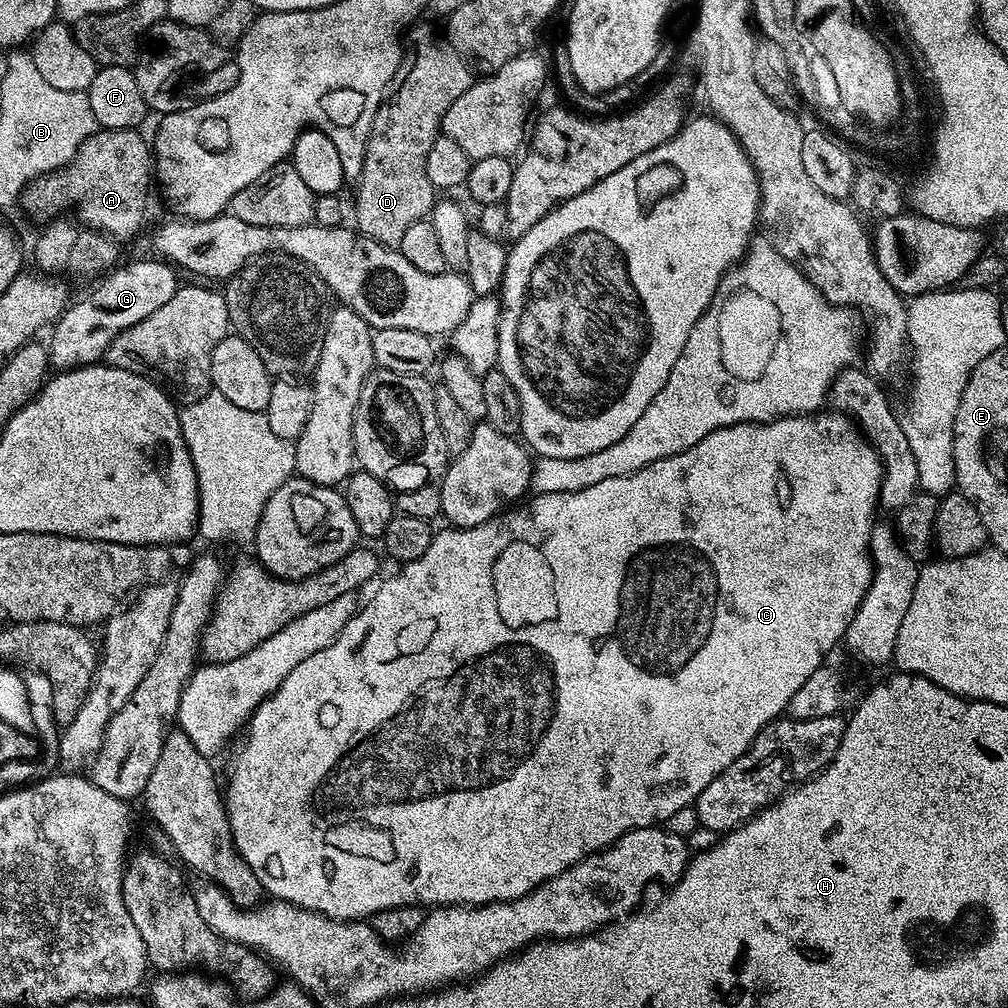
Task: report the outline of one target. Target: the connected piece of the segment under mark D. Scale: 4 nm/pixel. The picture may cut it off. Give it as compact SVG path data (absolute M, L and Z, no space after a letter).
M420 22L407 33L406 44L412 47L412 53L405 55L396 72L396 79L390 85L390 91L384 97L384 103L376 112L370 130L370 138L364 155L364 173L355 181L356 222L359 235L368 236L374 242L386 248L399 249L402 238L409 226L425 219L437 203L438 189L431 184L426 174L426 158L436 137L441 135L446 110L474 82L474 75L468 67L469 61L460 55L451 42L440 36L430 25Z

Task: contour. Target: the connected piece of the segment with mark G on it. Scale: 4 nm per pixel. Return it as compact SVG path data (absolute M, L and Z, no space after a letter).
M151 259L121 263L97 283L101 284L89 296L82 297L77 304L76 301L69 303L59 320L51 325L52 337L46 340L48 363L53 369L67 370L103 361L110 342L114 342L122 330L134 326L134 322L142 322L142 318L150 318L154 310L174 298L178 287L177 269L163 259Z

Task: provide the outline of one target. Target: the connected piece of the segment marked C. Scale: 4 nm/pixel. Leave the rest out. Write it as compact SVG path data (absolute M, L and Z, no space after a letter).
M839 410L824 411L777 416L775 420L751 424L731 424L706 434L706 438L690 446L690 450L662 458L634 474L606 478L606 482L586 486L586 490L577 492L542 492L533 495L529 504L521 503L473 528L448 526L445 532L437 531L430 546L426 546L426 554L422 554L422 558L407 561L401 567L404 569L397 576L390 577L369 598L368 605L365 608L363 605L350 618L350 622L342 626L342 634L338 634L338 638L334 638L326 650L318 650L318 654L310 654L306 662L298 662L298 666L286 674L276 693L266 697L246 721L244 745L232 756L232 777L228 784L226 780L222 795L232 841L246 866L250 866L258 878L261 889L269 897L285 900L287 904L296 904L299 908L349 922L364 922L377 912L387 912L390 908L408 908L419 900L427 906L475 906L496 904L499 900L517 900L592 853L610 847L631 828L651 828L668 821L670 814L678 814L678 810L695 805L702 790L706 790L706 786L710 786L710 782L714 782L722 770L731 766L748 749L763 728L787 709L790 698L802 690L806 678L810 678L810 674L814 674L814 670L825 663L824 655L835 644L839 645L843 641L872 581L870 538L877 523L876 508L880 504L880 488L884 485L884 466L875 448L868 443L851 416Z

